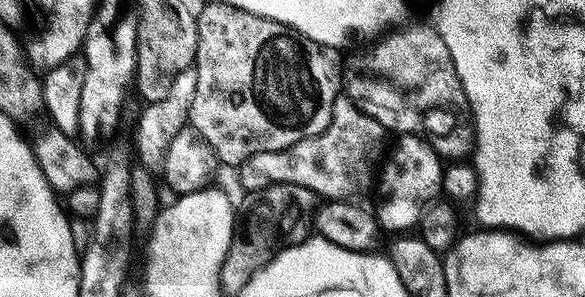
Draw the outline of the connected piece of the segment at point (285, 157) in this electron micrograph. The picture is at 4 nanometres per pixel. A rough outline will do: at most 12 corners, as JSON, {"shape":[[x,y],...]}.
{"shape":[[343,94],[323,134],[255,154],[249,194],[294,184],[322,201],[374,187],[387,133]]}

